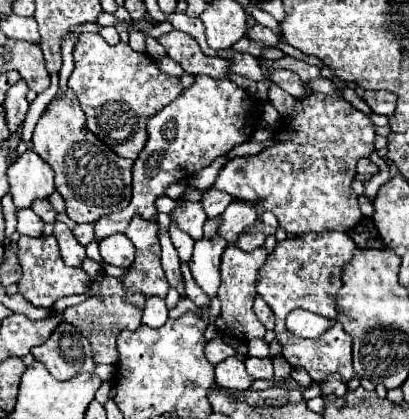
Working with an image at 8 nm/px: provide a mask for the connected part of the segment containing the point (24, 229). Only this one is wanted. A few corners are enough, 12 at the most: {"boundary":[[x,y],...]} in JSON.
{"boundary":[[17,210],[17,232],[41,236],[45,222],[37,214]]}

